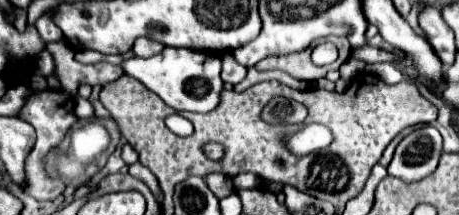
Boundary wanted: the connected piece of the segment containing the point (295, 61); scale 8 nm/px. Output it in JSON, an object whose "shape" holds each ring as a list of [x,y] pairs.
{"shape":[[[311,48],[293,52],[287,56],[267,56],[255,64],[257,70],[283,70],[297,80],[319,80],[331,70],[331,66],[315,66],[311,62]]]}

